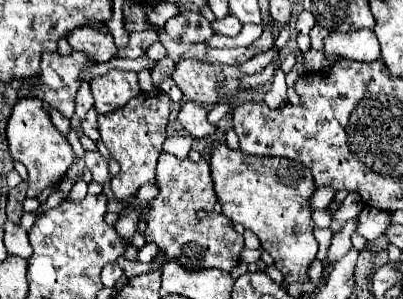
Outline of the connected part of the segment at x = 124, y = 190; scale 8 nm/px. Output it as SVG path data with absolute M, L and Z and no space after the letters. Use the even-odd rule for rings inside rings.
M148 91L132 97L122 109L114 113L98 115L100 137L112 157L120 163L120 175L110 181L118 201L128 201L142 185L156 181L156 161L162 151L162 143L166 141L168 113L170 97L162 91Z

